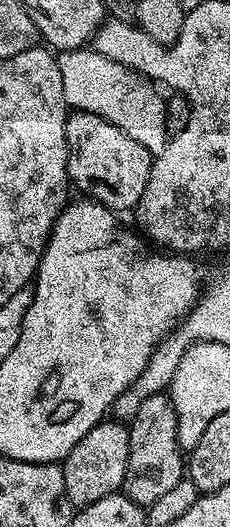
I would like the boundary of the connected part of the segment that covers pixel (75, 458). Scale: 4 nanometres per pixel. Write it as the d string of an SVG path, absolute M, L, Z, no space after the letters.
M103 420L87 432L61 464L64 491L68 494L70 505L76 509L89 506L105 495L116 493L124 485L127 458L130 455L130 434L122 421L109 421Z

